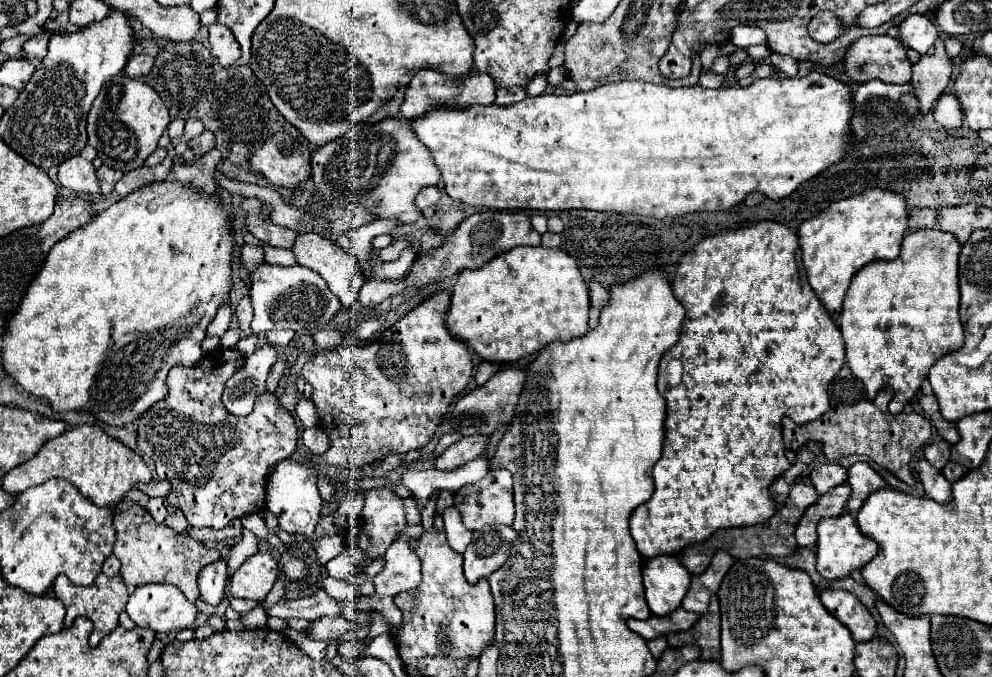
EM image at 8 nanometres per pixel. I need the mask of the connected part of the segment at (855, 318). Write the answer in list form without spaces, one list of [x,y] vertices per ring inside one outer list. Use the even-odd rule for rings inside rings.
[[[910,231],[902,239],[898,259],[868,263],[846,291],[838,327],[844,337],[848,367],[862,379],[870,401],[880,389],[892,389],[892,415],[898,415],[916,395],[930,367],[942,355],[964,345],[958,317],[958,255],[960,243],[952,233]]]

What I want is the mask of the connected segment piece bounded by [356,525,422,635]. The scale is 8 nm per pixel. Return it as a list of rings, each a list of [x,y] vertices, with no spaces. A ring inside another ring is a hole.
[[[408,525],[408,527],[404,529],[404,533],[396,539],[396,545],[390,545],[390,547],[388,547],[388,553],[384,555],[384,561],[386,561],[384,569],[374,577],[376,593],[371,596],[360,596],[358,597],[358,601],[356,601],[356,607],[358,607],[360,611],[367,612],[376,610],[384,613],[384,617],[386,617],[386,621],[388,621],[388,625],[390,625],[390,635],[394,635],[402,623],[402,612],[396,609],[396,605],[394,605],[394,601],[392,601],[394,595],[400,593],[400,591],[408,591],[410,587],[418,587],[420,581],[422,581],[422,575],[420,575],[420,559],[418,559],[418,555],[410,549],[410,539],[420,537],[420,533],[422,533],[422,525]]]

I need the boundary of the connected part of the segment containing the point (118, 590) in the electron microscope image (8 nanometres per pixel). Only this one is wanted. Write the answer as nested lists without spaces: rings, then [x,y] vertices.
[[[100,573],[90,587],[76,587],[64,575],[60,575],[54,583],[54,593],[66,607],[66,621],[64,621],[66,627],[70,627],[74,623],[74,619],[80,617],[80,615],[92,619],[94,631],[90,635],[90,647],[96,647],[104,635],[112,633],[116,629],[118,615],[124,611],[124,605],[128,601],[128,587],[120,581],[120,577],[118,575],[116,577],[106,577],[104,573]]]

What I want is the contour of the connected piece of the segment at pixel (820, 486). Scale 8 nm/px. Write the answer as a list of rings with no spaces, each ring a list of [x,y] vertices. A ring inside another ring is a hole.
[[[826,463],[826,465],[820,465],[816,467],[812,473],[810,473],[810,479],[812,479],[812,485],[816,487],[816,491],[820,495],[828,493],[832,487],[838,487],[842,483],[846,483],[848,479],[848,469],[844,469],[842,465],[836,465],[836,463]]]

